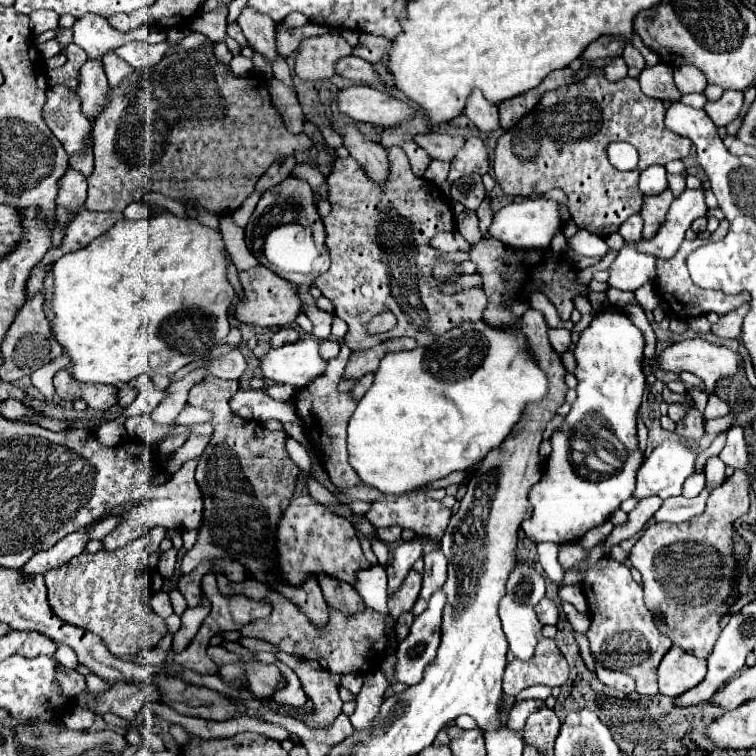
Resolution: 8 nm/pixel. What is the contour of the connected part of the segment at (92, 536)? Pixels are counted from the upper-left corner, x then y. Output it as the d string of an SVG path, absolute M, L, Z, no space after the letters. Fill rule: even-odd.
M111 516L109 520L103 520L89 532L89 540L103 540L117 526L117 522L119 522L119 518L115 518L115 516Z

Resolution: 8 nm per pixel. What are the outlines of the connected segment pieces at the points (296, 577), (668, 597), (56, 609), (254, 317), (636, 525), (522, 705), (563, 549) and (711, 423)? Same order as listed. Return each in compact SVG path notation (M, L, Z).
M309 496L293 498L283 512L283 518L277 526L277 554L285 568L285 572L281 572L281 580L293 586L303 584L307 576L317 574L327 574L347 584L353 584L357 570L365 570L371 566L361 552L361 544L355 536L351 522L333 516L327 508L323 508L317 500Z
M735 470L733 476L729 476L719 488L715 488L709 498L703 514L681 522L681 524L669 524L669 522L655 522L649 526L643 536L633 546L629 560L631 566L635 566L643 576L643 590L645 590L645 606L649 612L653 612L653 618L657 620L657 626L665 636L671 638L673 646L679 646L681 650L697 656L697 658L709 658L713 652L713 646L721 634L721 618L729 614L731 604L729 600L735 600L733 594L737 594L737 576L739 576L739 562L733 552L733 534L735 534L735 522L749 512L751 500L749 500L749 478L743 470Z
M143 536L117 550L101 550L95 554L83 552L59 568L47 570L45 586L47 586L47 600L49 600L53 614L59 616L63 622L95 632L105 642L107 650L115 656L133 656L145 648L157 646L157 642L161 640L161 636L167 634L167 630L165 630L165 622L153 612L153 608L149 608L153 590L151 590L151 570L148 557L147 536Z
M257 266L245 272L239 272L241 288L245 292L245 298L237 302L235 306L235 318L245 324L253 326L269 326L269 328L279 328L279 326L289 326L295 322L295 316L301 312L301 298L297 294L297 288L293 288L291 282L283 280L275 272L271 272L265 266Z
M653 496L651 500L641 500L641 502L633 508L633 512L629 514L629 522L623 524L623 526L613 528L613 532L611 532L611 534L607 536L607 540L603 542L603 552L605 552L605 556L609 556L611 548L613 548L615 544L619 544L621 540L635 536L635 534L643 528L643 524L661 508L661 504L663 504L663 500L657 498L657 496Z
M525 700L525 702L517 702L511 710L511 718L509 718L509 724L511 728L515 728L519 734L521 734L521 728L525 726L525 720L541 706L543 702L539 700Z
M569 542L569 544L559 546L559 560L565 570L581 564L581 560L585 560L585 556L587 556L587 552L583 552L579 542Z
M737 412L727 414L727 416L723 416L723 418L707 420L707 424L705 424L705 432L707 432L707 434L723 434L723 432L727 432L727 430L733 426L735 418L737 418Z

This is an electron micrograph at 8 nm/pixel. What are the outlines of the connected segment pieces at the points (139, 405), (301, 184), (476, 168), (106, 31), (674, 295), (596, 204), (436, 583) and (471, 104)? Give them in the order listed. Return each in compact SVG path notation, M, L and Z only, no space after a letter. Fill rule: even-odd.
M139 376L131 384L137 386L139 396L123 410L125 418L139 416L139 414L151 414L161 404L161 400L167 396L167 390L157 390L149 376Z
M285 178L279 186L267 190L261 200L257 202L251 218L249 218L249 224L245 228L245 242L247 242L247 248L249 252L263 264L265 260L265 254L263 254L263 244L265 244L265 238L267 234L281 226L281 224L289 224L289 222L295 222L295 224L301 224L305 228L309 228L315 236L315 242L319 246L319 250L325 254L325 230L323 230L323 222L321 222L321 216L317 214L317 206L315 206L315 198L313 198L313 190L311 186L305 182L305 180L299 180L299 178Z
M469 138L465 146L457 152L455 160L451 162L451 172L449 180L455 182L457 178L465 174L487 174L489 172L489 162L487 162L487 148L481 142L481 138Z
M83 16L73 24L73 42L79 44L91 58L103 58L107 50L115 50L127 42L146 41L149 25L142 25L131 32L117 32L101 16Z
M697 238L697 240L683 240L679 252L673 258L669 258L669 260L657 260L657 280L655 280L657 290L661 288L659 292L661 292L663 300L681 318L685 318L685 316L693 318L693 316L701 316L701 314L707 314L707 312L715 312L715 314L723 316L723 314L727 314L727 312L735 310L737 306L741 306L741 304L745 304L745 302L751 300L751 296L747 292L729 296L729 294L723 294L721 290L703 290L703 288L699 288L699 286L695 286L691 282L691 276L689 276L687 266L685 266L685 258L687 258L689 252L693 252L697 248L699 242L705 242L705 240L701 240L701 238Z
M603 72L589 74L587 78L571 84L569 88L547 92L529 116L525 116L515 128L501 134L493 158L495 178L501 190L509 196L529 196L533 192L549 192L553 188L563 190L567 194L569 212L577 228L607 238L615 234L629 216L639 214L643 194L637 188L637 180L641 170L649 168L651 164L667 164L671 160L681 160L691 150L691 140L669 132L663 124L663 116L663 102L645 96L635 78L627 76L619 82L609 82ZM611 142L631 142L637 148L639 164L635 170L621 172L609 164L607 146Z
M431 550L423 556L425 560L425 568L423 568L423 590L417 598L417 604L413 606L413 614L421 614L427 608L429 598L433 596L435 590L439 590L445 580L447 580L447 564L445 564L445 556L441 550Z
M473 90L473 94L467 100L465 116L483 132L493 132L499 130L499 110L495 104L487 102L481 94L481 90Z

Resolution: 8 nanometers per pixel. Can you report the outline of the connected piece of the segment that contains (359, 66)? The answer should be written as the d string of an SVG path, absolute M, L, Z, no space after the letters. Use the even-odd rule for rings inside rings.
M345 56L345 58L337 60L335 72L339 76L345 76L345 78L351 78L357 82L367 82L369 86L375 86L375 82L377 82L377 76L375 76L371 64L357 56Z

